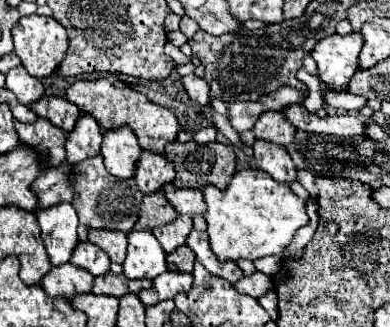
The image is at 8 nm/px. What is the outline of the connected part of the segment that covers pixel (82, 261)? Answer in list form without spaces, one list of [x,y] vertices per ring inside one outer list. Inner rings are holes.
[[[79,242],[77,250],[73,250],[71,254],[71,264],[89,270],[93,276],[101,276],[109,272],[111,262],[99,246],[93,246],[91,242]]]

